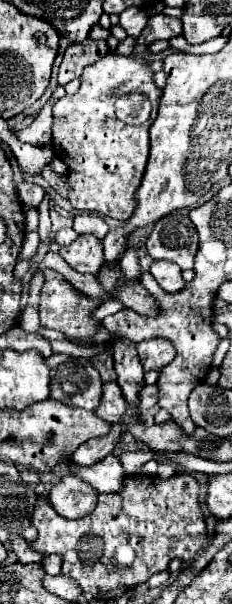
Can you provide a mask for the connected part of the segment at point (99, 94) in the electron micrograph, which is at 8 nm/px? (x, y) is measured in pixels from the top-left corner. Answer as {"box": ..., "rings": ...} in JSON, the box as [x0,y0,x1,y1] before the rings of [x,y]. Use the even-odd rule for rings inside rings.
{"box":[52,56,162,220],"rings":[[[104,56],[84,70],[82,86],[76,94],[66,94],[54,104],[52,148],[56,158],[68,164],[68,200],[74,210],[88,210],[116,220],[132,216],[136,208],[134,192],[142,182],[148,162],[148,128],[154,118],[138,126],[128,126],[116,118],[114,102],[138,90],[156,104],[162,90],[154,84],[152,74],[148,64],[134,56]]]}

